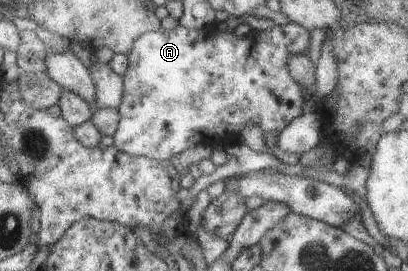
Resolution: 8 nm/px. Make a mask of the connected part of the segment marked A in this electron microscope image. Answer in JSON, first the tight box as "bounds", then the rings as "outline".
{"bounds":[115,21,312,161],"outline":[[[294,21],[286,25],[278,24],[270,30],[258,31],[252,29],[245,36],[238,36],[234,31],[231,32],[224,30],[222,24],[215,23],[211,26],[202,29],[190,29],[178,25],[173,29],[164,29],[153,31],[144,34],[137,43],[130,56],[130,72],[125,77],[125,90],[124,102],[119,109],[122,114],[122,121],[119,132],[115,135],[116,145],[120,150],[132,154],[132,156],[149,157],[158,161],[170,161],[170,158],[186,152],[188,148],[196,146],[196,144],[206,144],[208,146],[223,145],[227,148],[231,144],[242,140],[243,132],[250,122],[256,122],[264,128],[264,132],[272,134],[272,132],[283,132],[294,120],[302,117],[308,109],[308,100],[306,100],[306,90],[304,86],[294,79],[290,71],[290,60],[294,54],[308,53],[310,44],[312,44],[312,30],[309,27],[301,26]]]}

